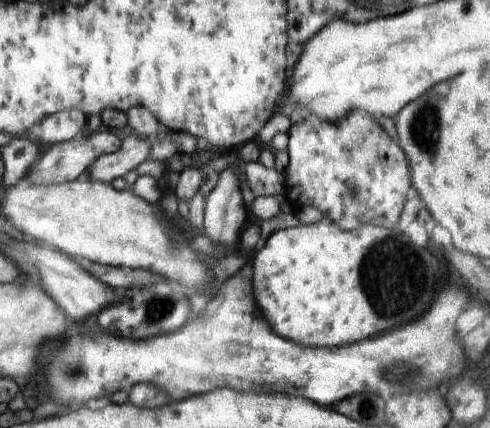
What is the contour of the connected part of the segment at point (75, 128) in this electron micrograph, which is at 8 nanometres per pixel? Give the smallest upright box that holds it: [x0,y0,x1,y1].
[29,109,88,146]

